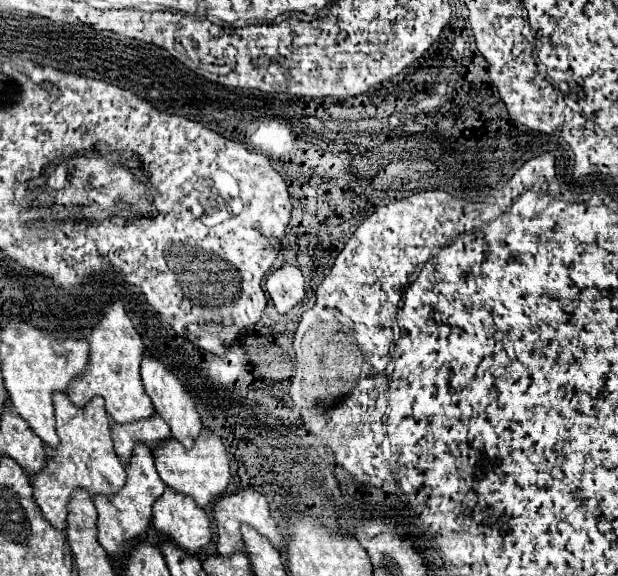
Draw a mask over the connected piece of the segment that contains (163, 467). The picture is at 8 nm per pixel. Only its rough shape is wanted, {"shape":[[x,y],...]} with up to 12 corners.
{"shape":[[216,433],[186,451],[174,437],[154,449],[170,489],[208,507],[226,493],[230,463]]}

